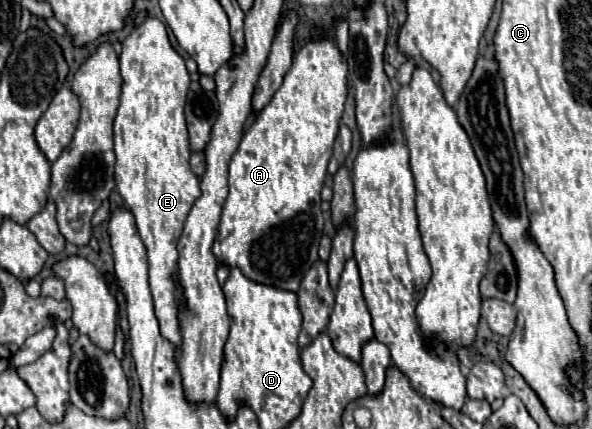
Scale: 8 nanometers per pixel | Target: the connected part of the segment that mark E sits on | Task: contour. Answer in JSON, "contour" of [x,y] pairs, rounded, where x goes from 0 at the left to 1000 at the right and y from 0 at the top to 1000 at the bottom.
{"contour":[[[248,42],[238,61],[228,65],[228,75],[221,75],[211,98],[208,98],[208,121],[201,131],[201,149],[204,149],[204,177],[208,177],[208,214],[204,214],[204,242],[201,242],[201,261],[198,261],[198,275],[194,275],[194,359],[198,359],[198,378],[194,378],[194,429],[198,429],[198,443],[211,471],[211,480],[218,485],[218,494],[225,499],[228,508],[228,527],[231,527],[231,541],[245,569],[245,583],[248,583],[248,615],[252,615],[252,667],[255,667],[255,685],[258,685],[258,704],[262,704],[262,737],[269,746],[269,760],[272,760],[272,783],[282,788],[292,807],[296,807],[296,834],[302,839],[306,821],[306,802],[309,802],[309,783],[306,783],[306,760],[302,760],[302,727],[299,727],[299,657],[296,657],[296,639],[299,639],[299,559],[309,541],[309,522],[313,522],[313,508],[326,480],[326,471],[340,457],[340,443],[336,443],[336,415],[323,401],[323,387],[319,387],[319,364],[323,364],[323,350],[319,350],[319,317],[316,317],[316,289],[313,289],[313,266],[309,266],[309,247],[313,247],[313,224],[316,224],[316,210],[319,210],[319,172],[316,172],[316,159],[313,159],[313,140],[292,117],[289,98],[285,98],[285,84],[282,84],[282,65],[272,47],[265,42]]]}

